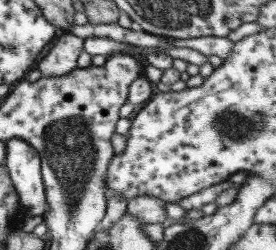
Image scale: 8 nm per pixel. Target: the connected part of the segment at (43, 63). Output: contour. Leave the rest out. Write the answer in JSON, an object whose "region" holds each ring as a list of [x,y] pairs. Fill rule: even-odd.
{"region":[[[73,34],[57,38],[49,52],[41,59],[37,68],[41,76],[61,76],[77,68],[77,59],[84,51],[84,40]]]}

